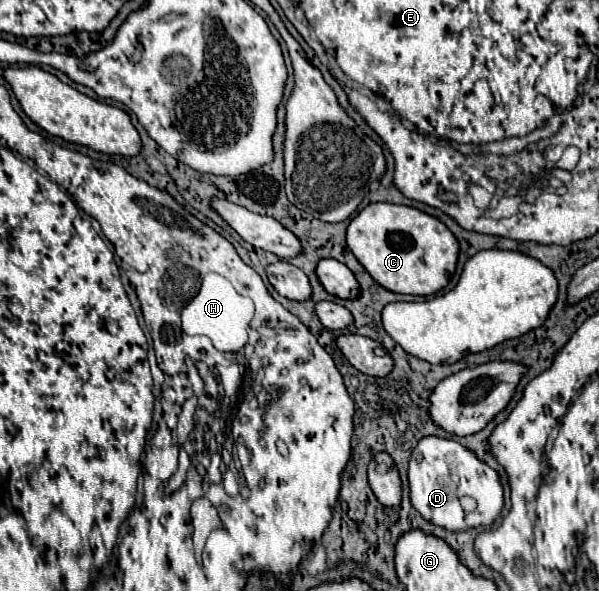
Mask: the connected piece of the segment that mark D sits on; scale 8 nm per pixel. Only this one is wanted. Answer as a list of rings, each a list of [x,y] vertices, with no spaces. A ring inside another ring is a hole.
[[[424,436],[412,450],[408,480],[412,506],[426,520],[452,532],[476,526],[490,526],[504,508],[504,488],[498,472],[456,440],[440,436]],[[462,496],[472,496],[476,500],[478,506],[474,512],[466,512],[460,506]]]

